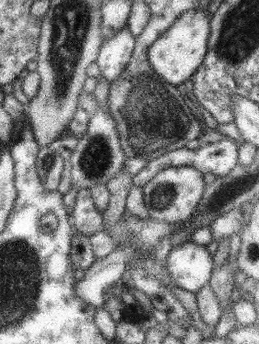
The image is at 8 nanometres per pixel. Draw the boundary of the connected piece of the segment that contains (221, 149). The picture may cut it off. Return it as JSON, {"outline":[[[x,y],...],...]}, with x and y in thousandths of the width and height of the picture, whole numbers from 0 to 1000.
{"outline":[[[865,398],[869,407],[803,422],[784,419],[753,436],[722,436],[714,427],[683,430],[575,468],[502,517],[506,541],[548,544],[614,497],[653,485],[730,483],[776,497],[780,506],[815,500],[834,515],[869,509],[919,474],[919,433],[903,407]]]}

